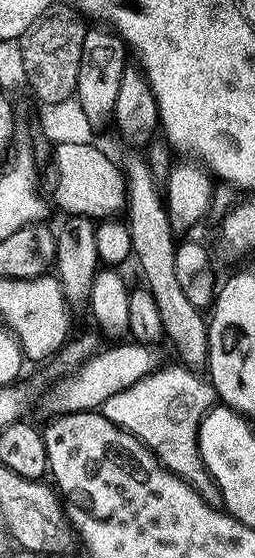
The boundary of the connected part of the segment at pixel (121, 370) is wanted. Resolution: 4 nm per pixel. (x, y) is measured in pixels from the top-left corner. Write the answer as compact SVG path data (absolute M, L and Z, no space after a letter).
M117 342L104 352L98 351L80 368L70 371L66 380L61 380L44 397L45 404L50 408L50 413L64 414L66 412L87 412L100 409L111 394L119 394L123 390L133 388L140 380L144 380L158 367L157 356L154 349L147 344L136 342Z

